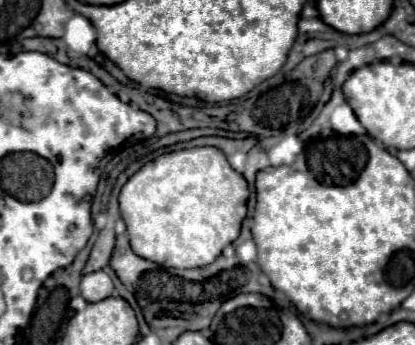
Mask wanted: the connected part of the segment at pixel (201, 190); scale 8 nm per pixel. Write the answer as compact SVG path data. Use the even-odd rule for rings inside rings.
M203 146L167 152L147 162L123 184L119 192L119 206L137 256L149 258L163 268L199 268L213 262L227 244L235 242L247 214L247 198L247 182L229 166L225 154L213 146Z

